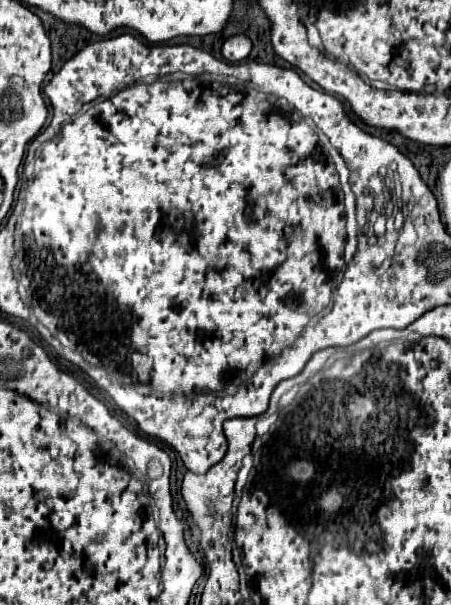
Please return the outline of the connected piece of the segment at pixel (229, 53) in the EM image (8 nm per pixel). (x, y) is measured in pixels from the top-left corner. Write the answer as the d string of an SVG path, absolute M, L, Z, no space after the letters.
M234 35L234 37L228 37L224 41L222 55L230 63L240 63L250 55L250 49L252 49L252 43L246 35Z

